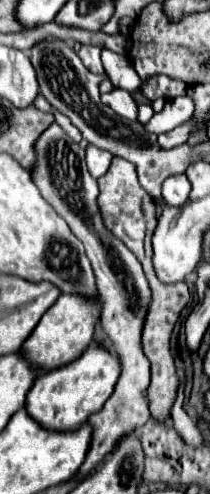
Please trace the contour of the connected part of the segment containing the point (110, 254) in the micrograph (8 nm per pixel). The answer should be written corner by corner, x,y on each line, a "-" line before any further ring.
53,122
41,138
35,142
37,166
31,170
31,178
43,198
55,208
55,212
65,218
71,232
83,242
85,254
93,266
97,290
103,302
101,326
115,346
117,354
121,354
123,372
115,386
115,392
105,402
105,406
89,418
93,424
93,442
87,452
87,458
77,472
77,476
87,476
93,472
103,458
121,442
121,438
137,432
149,418
149,398
147,388
151,382
151,364
141,348
141,330
145,322
145,314
151,306
151,290
149,282
141,270
141,262
137,262
135,254
109,230
105,230
105,222
101,222
101,210
97,210
97,180
89,174
85,164
85,150
73,142
57,122

